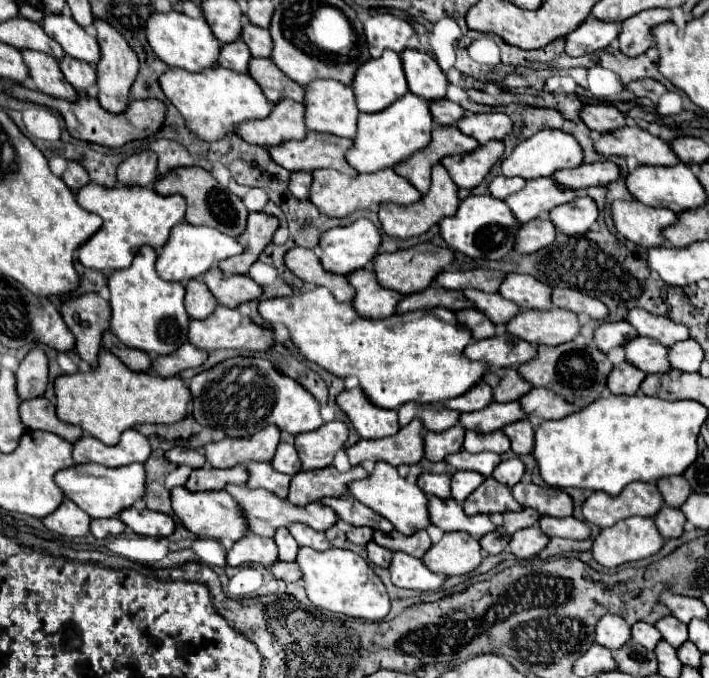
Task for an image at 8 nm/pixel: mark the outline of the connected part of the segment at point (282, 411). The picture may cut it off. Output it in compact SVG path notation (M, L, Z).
M234 357L218 363L216 367L202 371L190 381L192 405L190 413L200 425L212 429L224 429L230 437L252 435L264 425L278 425L292 435L304 431L316 431L324 425L320 417L320 405L308 389L298 381L278 373L270 361L260 357Z

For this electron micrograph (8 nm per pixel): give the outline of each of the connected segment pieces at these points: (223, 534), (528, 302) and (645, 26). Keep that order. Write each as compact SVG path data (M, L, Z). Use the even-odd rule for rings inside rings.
M184 487L172 489L172 509L180 517L182 525L198 537L212 537L212 539L232 539L238 541L240 537L248 535L250 527L246 521L244 511L232 499L230 493L192 493Z
M510 273L500 287L500 295L514 301L520 309L552 309L552 289L528 275Z
M648 9L648 13L638 13L622 23L618 43L620 51L628 57L638 57L654 45L652 27L670 21L670 9Z

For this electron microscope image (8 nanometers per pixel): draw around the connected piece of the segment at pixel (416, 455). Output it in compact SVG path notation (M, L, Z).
M414 419L402 427L396 435L386 439L360 439L356 445L346 449L350 465L360 465L362 461L386 461L394 467L412 465L424 457L424 425Z

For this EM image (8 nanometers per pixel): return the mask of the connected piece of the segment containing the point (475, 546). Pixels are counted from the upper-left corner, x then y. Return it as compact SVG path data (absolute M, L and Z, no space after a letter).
M444 533L422 557L424 565L438 575L468 575L482 563L482 547L478 539L466 533Z

